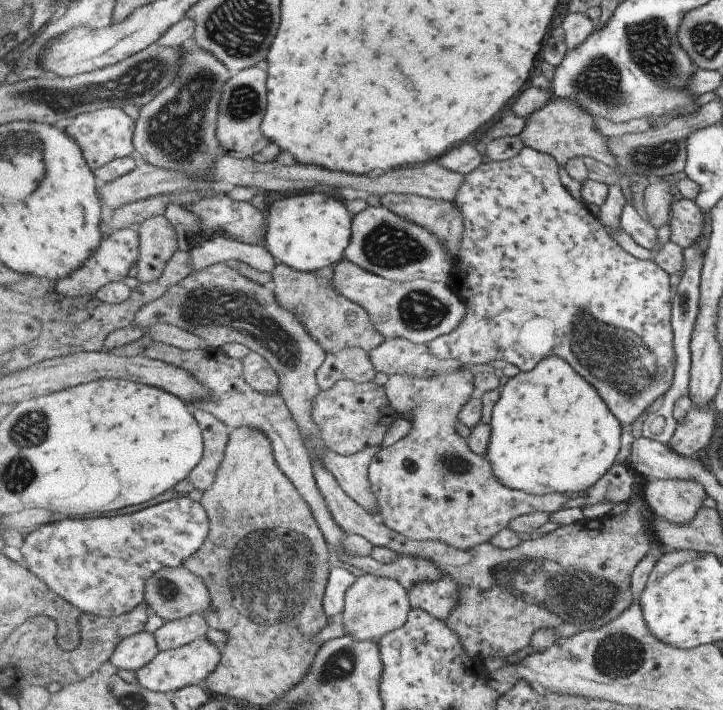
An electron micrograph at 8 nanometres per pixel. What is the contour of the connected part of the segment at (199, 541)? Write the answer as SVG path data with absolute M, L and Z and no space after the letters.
M178 497L125 516L69 518L41 525L11 544L15 554L53 591L83 612L116 617L138 608L146 600L146 580L165 567L178 567L192 557L210 536L210 515L202 502Z

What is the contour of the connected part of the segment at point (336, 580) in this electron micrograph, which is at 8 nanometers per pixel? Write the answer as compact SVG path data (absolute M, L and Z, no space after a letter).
M335 568L331 571L331 578L328 578L327 594L324 598L324 609L327 616L342 616L346 610L347 591L357 581L358 577L345 568Z

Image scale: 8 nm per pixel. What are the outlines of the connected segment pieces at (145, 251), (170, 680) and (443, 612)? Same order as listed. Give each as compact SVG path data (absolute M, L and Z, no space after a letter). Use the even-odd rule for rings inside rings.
M166 215L148 218L139 228L142 238L139 282L155 282L163 276L173 255L180 249L178 232Z
M207 637L178 649L160 651L157 657L135 672L138 684L152 691L174 694L189 685L202 685L218 669L222 661L222 648L215 646Z
M451 573L438 576L434 581L419 581L410 588L413 609L423 609L440 621L445 621L452 611L461 606L460 582Z

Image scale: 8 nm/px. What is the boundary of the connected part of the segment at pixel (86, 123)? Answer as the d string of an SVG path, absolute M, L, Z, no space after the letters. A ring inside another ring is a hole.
M109 107L88 113L81 113L66 131L79 143L90 167L96 171L115 159L135 155L134 132L136 121L131 119L122 107Z

